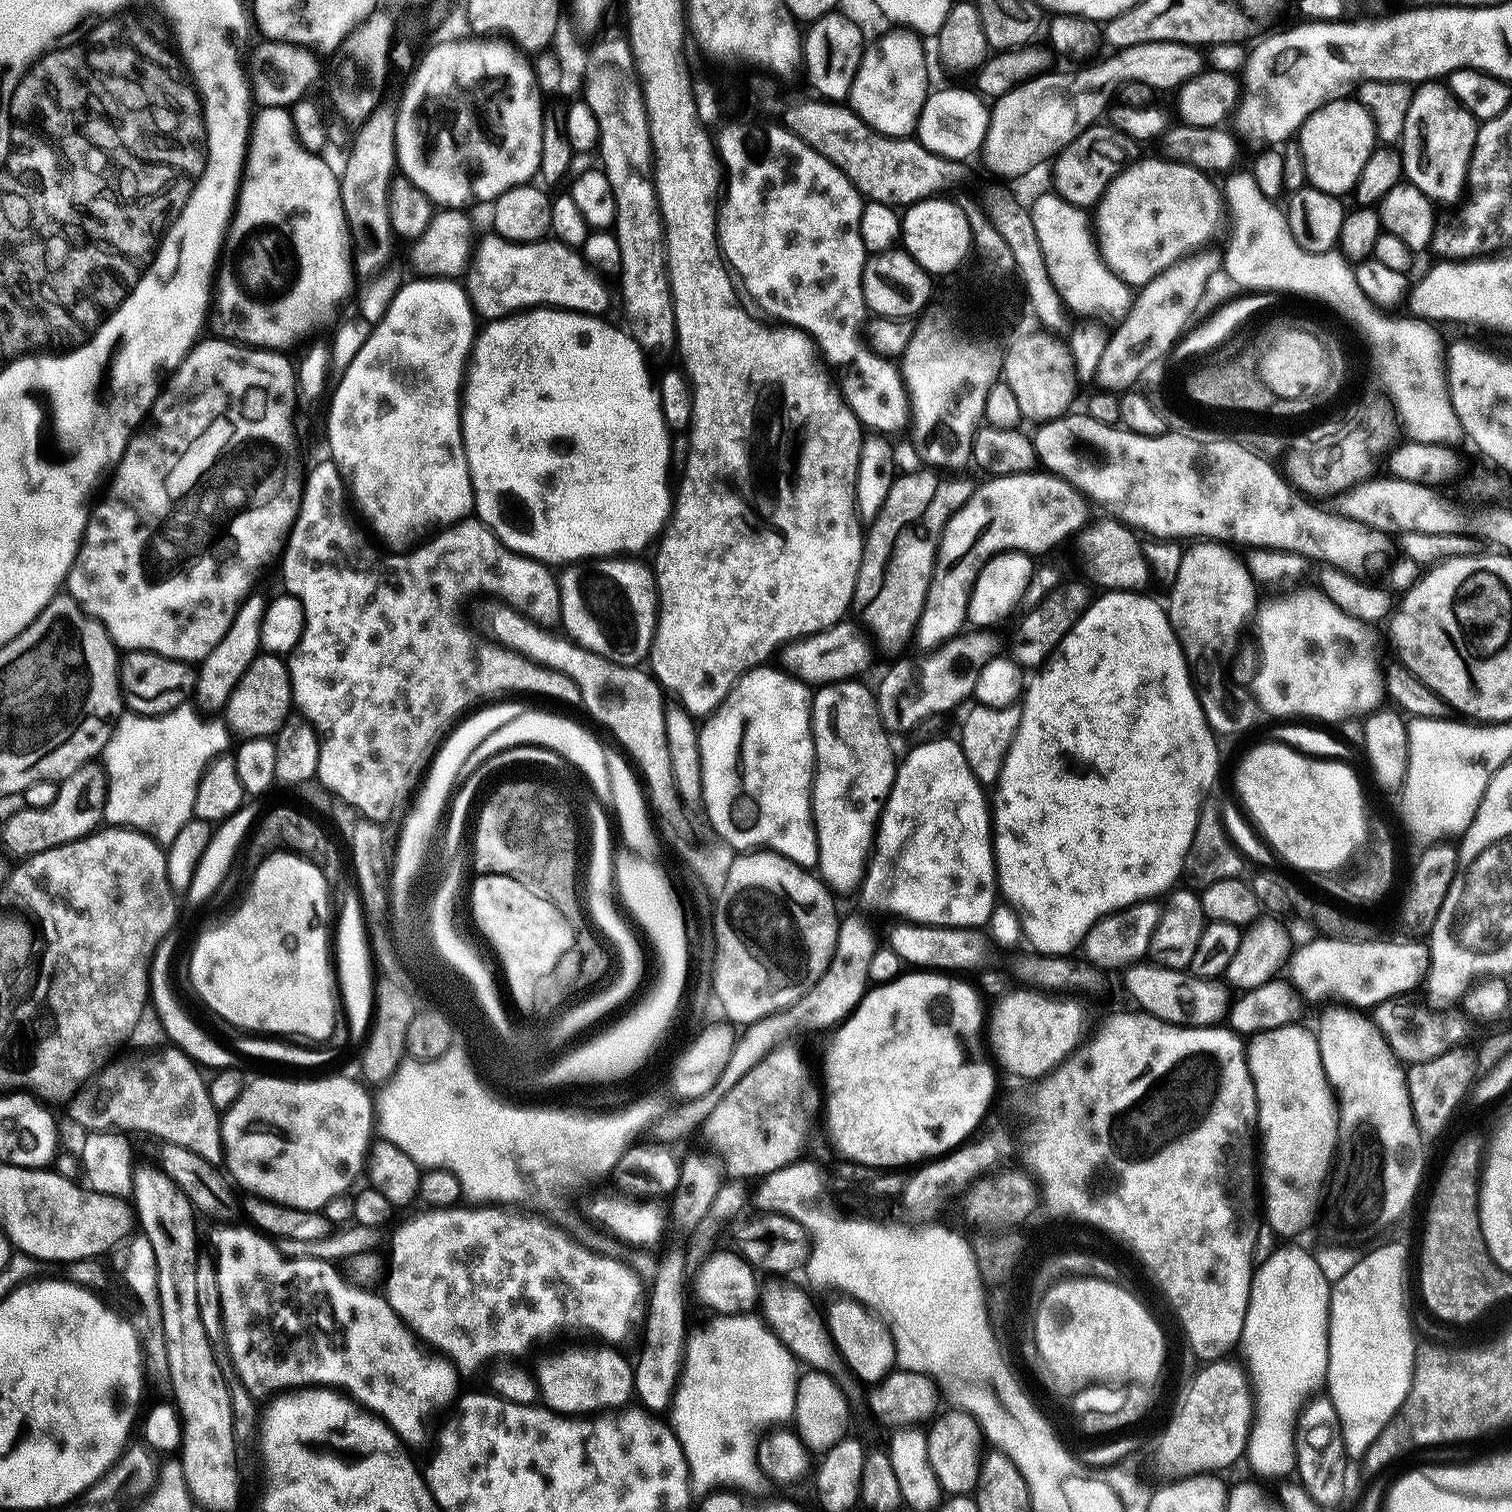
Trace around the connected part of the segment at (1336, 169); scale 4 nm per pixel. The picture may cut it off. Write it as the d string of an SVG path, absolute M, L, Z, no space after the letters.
M1355 98L1335 100L1329 104L1323 104L1318 110L1314 110L1314 114L1310 114L1310 118L1306 118L1304 125L1300 127L1298 143L1302 162L1306 166L1307 183L1326 194L1339 197L1343 197L1344 192L1351 193L1355 189L1358 174L1362 174L1362 166L1366 166L1366 158L1370 158L1370 154L1378 146L1374 122L1367 110Z

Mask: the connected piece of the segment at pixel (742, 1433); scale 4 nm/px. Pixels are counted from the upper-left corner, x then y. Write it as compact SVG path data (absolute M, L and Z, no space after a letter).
M740 1313L738 1315L717 1315L710 1319L712 1320L702 1328L693 1329L685 1341L684 1366L676 1383L676 1389L673 1391L672 1401L669 1403L668 1422L682 1446L683 1456L687 1460L690 1487L693 1493L709 1494L715 1493L717 1490L739 1490L741 1493L748 1494L746 1492L754 1491L759 1486L760 1480L762 1481L761 1468L758 1464L758 1446L763 1434L767 1433L773 1426L787 1425L793 1419L798 1361L792 1355L791 1350L771 1332L771 1329L757 1315Z

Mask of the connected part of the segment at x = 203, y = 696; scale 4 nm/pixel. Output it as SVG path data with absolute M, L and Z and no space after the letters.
M259 594L248 596L236 612L234 622L230 622L230 630L226 630L222 642L206 654L206 658L199 661L196 668L196 691L194 693L194 704L201 708L204 714L223 713L230 694L234 694L234 686L238 686L238 678L246 674L250 662L254 662L256 656L261 655L260 647L260 623L264 613L265 597Z

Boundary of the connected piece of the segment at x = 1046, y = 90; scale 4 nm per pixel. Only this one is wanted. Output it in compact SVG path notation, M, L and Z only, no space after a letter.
M1142 42L1138 46L1115 49L1108 55L1112 56L1092 62L1097 64L1089 63L1087 66L1077 67L1080 68L1077 72L1049 70L1044 75L1035 76L1032 80L1011 88L1006 94L995 97L990 108L989 128L986 130L982 147L985 166L996 176L1024 176L1031 168L1038 167L1043 160L1051 161L1056 153L1061 152L1070 142L1074 142L1078 134L1097 123L1107 113L1114 97L1124 85L1142 82L1157 93L1171 93L1206 68L1205 59L1197 47L1178 42Z

